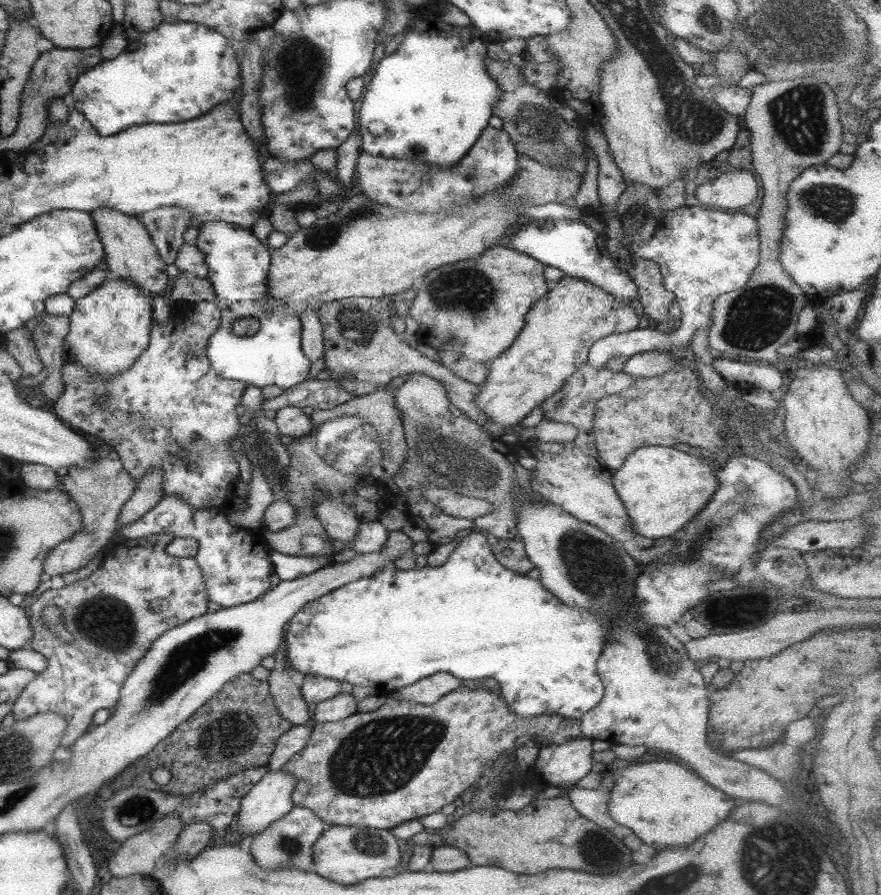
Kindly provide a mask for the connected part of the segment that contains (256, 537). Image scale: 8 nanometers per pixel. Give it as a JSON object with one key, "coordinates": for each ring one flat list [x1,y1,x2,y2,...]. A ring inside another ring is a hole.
{"coordinates":[[168,495,160,498,141,518,123,525,119,534,125,539,141,539,159,533,173,535,173,538,195,539,197,552,194,560,201,570,208,600,221,608,250,604,271,588,269,576,274,572,267,553,269,546,263,542,261,529,245,530,230,525,226,514,219,508,191,508,177,496]]}

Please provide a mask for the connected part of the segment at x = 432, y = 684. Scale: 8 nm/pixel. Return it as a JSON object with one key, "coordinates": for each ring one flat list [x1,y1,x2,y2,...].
{"coordinates":[[431,674,425,678,420,678,417,682,398,688,393,696,407,702,417,702,417,704,433,704,442,696,455,690,459,686,459,680,453,678,451,674]]}

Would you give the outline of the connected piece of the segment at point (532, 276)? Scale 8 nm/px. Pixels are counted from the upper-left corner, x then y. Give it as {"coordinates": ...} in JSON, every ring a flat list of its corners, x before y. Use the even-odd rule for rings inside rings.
{"coordinates":[[499,244,483,250,475,258,456,260,429,270,416,288,408,310,418,325,415,340,421,346,453,352,488,365,515,340,531,304,547,294,543,268,543,263],[471,270,477,278,465,276]]}

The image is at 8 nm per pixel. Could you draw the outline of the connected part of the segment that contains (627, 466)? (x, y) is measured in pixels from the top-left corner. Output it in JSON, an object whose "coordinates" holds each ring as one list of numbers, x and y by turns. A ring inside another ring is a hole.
{"coordinates":[[647,446,636,448,630,452,621,467,612,473,612,485,625,507,635,534,647,538,669,537,673,532,681,530,693,516,703,510,717,488,716,475,709,464,703,460,689,456,685,452,665,446]]}

